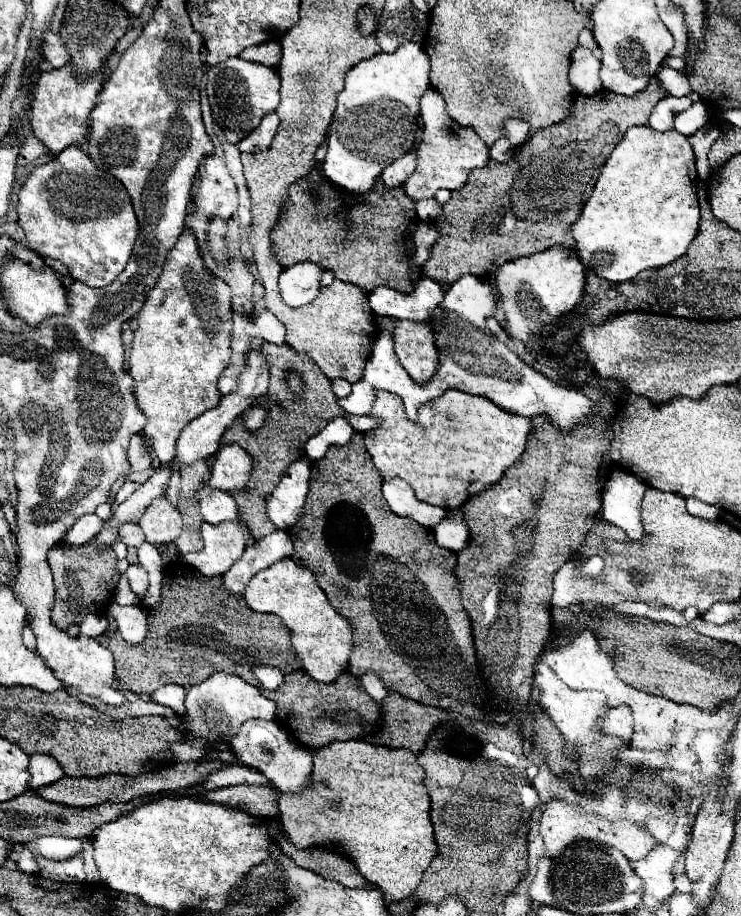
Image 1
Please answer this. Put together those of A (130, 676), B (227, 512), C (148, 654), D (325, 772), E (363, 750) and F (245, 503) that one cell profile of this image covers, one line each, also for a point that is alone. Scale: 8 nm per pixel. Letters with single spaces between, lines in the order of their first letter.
A C
B
D E
F

